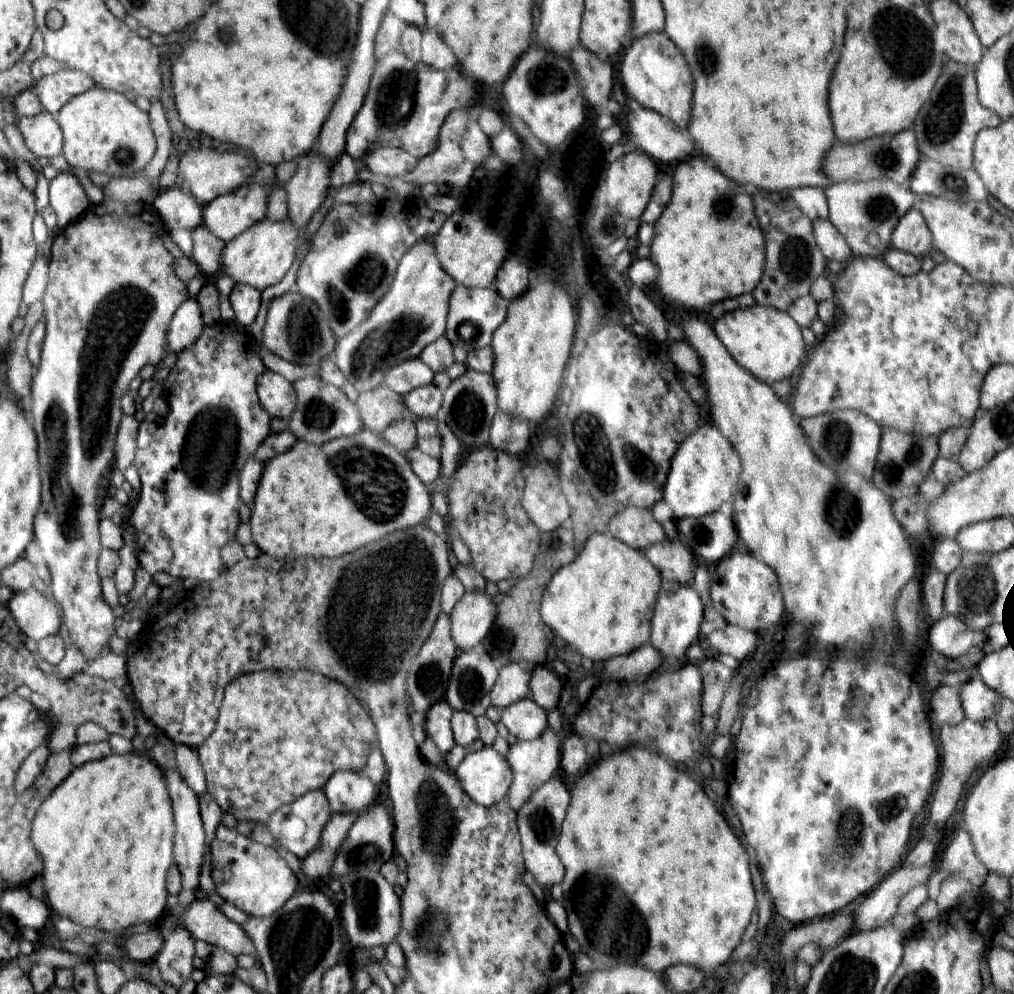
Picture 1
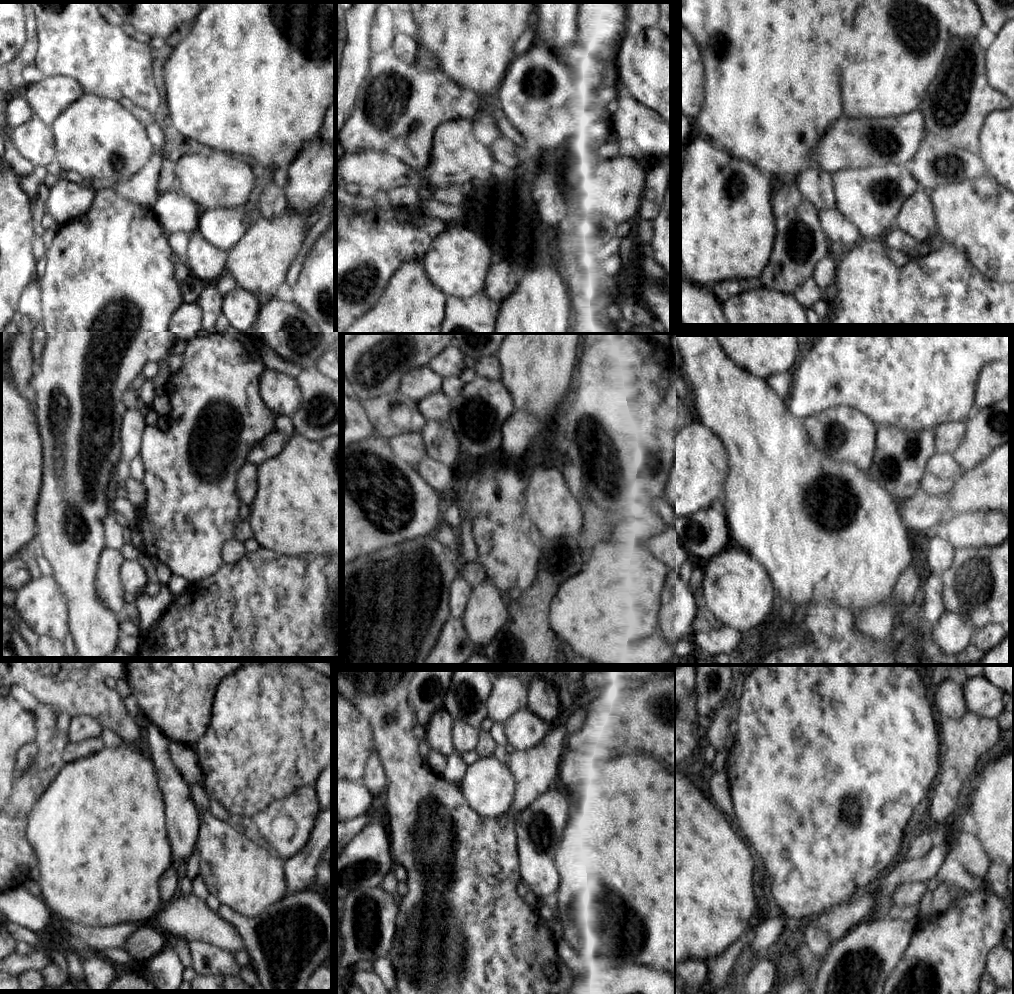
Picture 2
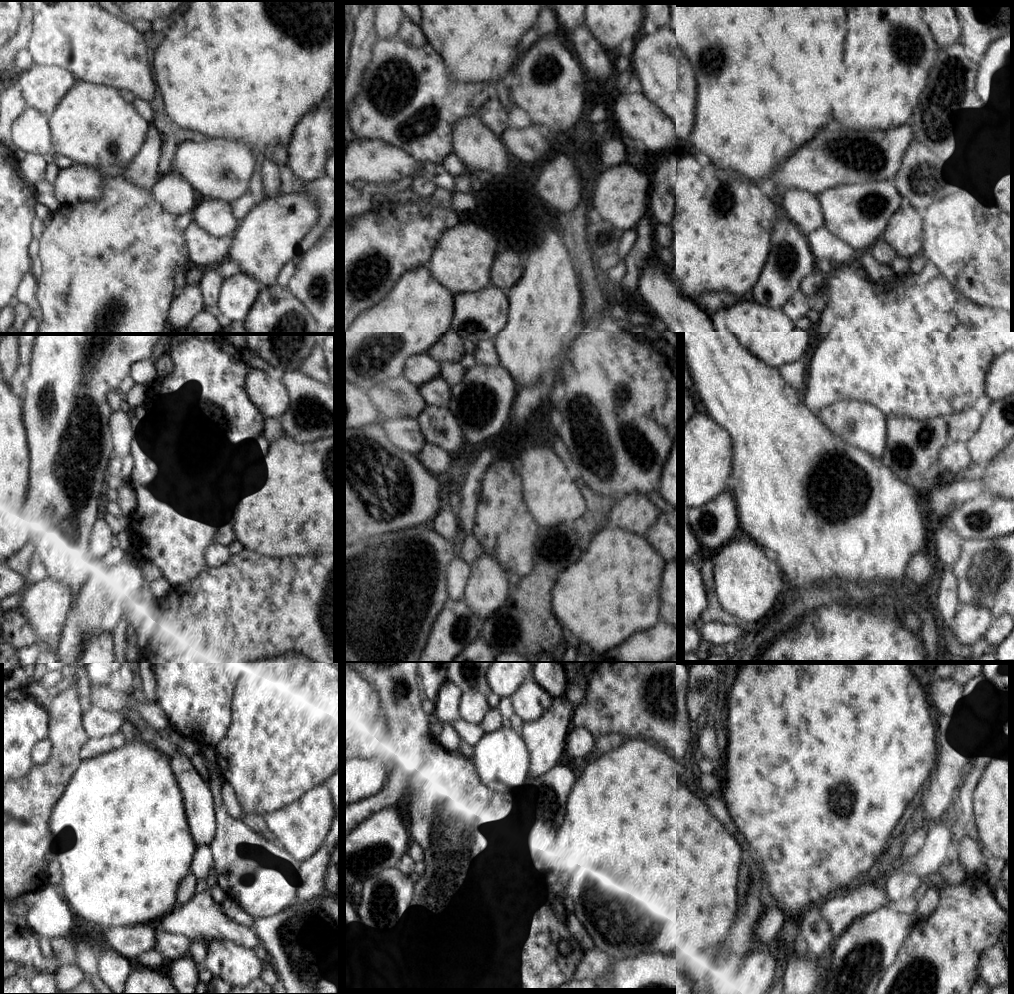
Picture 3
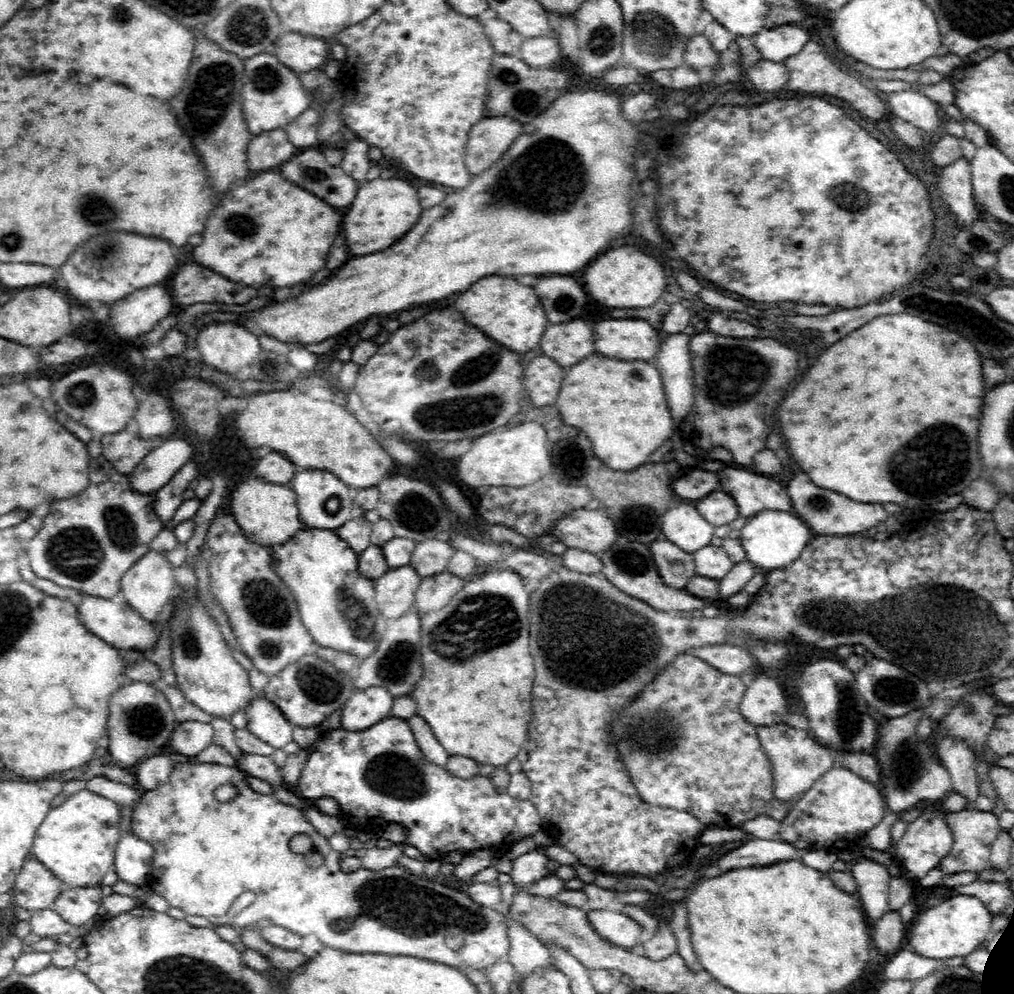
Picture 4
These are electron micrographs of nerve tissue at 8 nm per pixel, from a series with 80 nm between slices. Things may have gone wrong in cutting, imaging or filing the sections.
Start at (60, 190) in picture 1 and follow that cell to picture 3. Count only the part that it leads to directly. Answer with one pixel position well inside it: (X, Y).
(77, 184)

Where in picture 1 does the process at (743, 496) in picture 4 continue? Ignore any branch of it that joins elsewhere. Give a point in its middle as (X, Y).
(534, 762)

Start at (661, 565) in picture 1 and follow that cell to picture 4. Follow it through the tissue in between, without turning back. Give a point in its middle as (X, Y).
(567, 342)

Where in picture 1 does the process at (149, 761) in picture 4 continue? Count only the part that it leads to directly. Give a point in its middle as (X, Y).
(179, 210)

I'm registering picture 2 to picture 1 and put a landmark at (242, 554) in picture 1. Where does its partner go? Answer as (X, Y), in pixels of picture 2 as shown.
(244, 552)

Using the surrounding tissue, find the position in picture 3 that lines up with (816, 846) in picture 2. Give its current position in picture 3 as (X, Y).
(808, 847)

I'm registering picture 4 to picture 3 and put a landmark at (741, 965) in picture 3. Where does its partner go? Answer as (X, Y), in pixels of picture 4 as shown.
(1007, 324)

